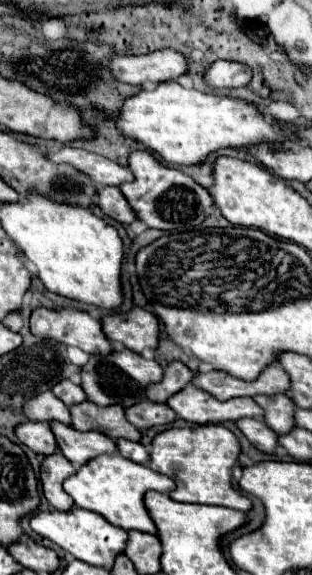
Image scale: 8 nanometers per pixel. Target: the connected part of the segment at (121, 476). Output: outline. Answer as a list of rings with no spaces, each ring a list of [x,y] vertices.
[[[118,453],[114,457],[96,457],[94,461],[90,461],[90,465],[82,465],[82,469],[78,469],[72,477],[64,481],[64,491],[72,497],[76,507],[94,511],[102,515],[108,523],[124,531],[142,531],[152,535],[156,535],[158,529],[144,505],[144,495],[146,491],[170,493],[170,489],[174,489],[174,481],[170,477],[162,477],[160,473],[154,473],[150,467],[124,459]]]

